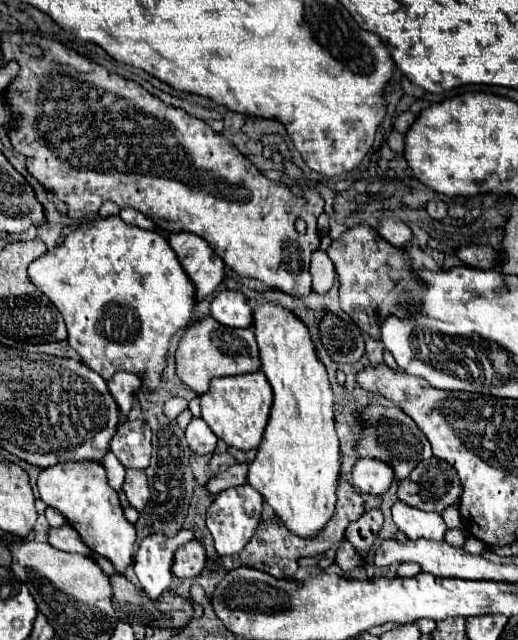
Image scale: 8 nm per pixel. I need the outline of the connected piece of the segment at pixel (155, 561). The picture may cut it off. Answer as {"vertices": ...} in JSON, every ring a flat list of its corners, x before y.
{"vertices":[[182,530,174,538,146,536,134,556,134,572,140,580,144,594,150,600,158,600,172,582,172,560,178,546,194,540,192,530]]}

